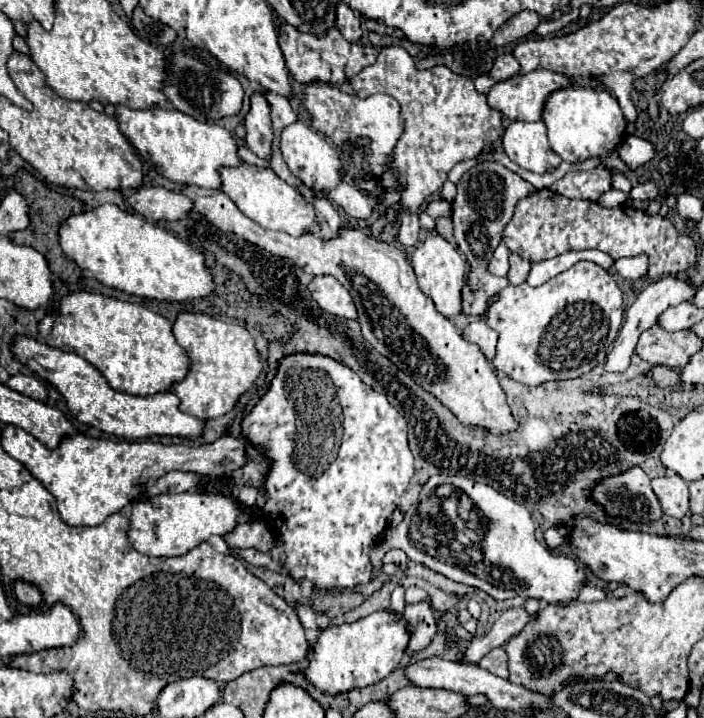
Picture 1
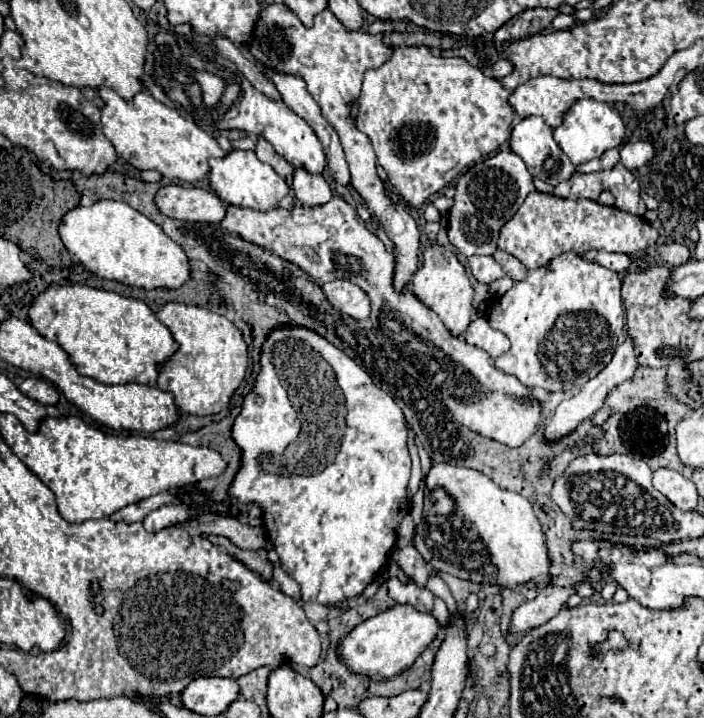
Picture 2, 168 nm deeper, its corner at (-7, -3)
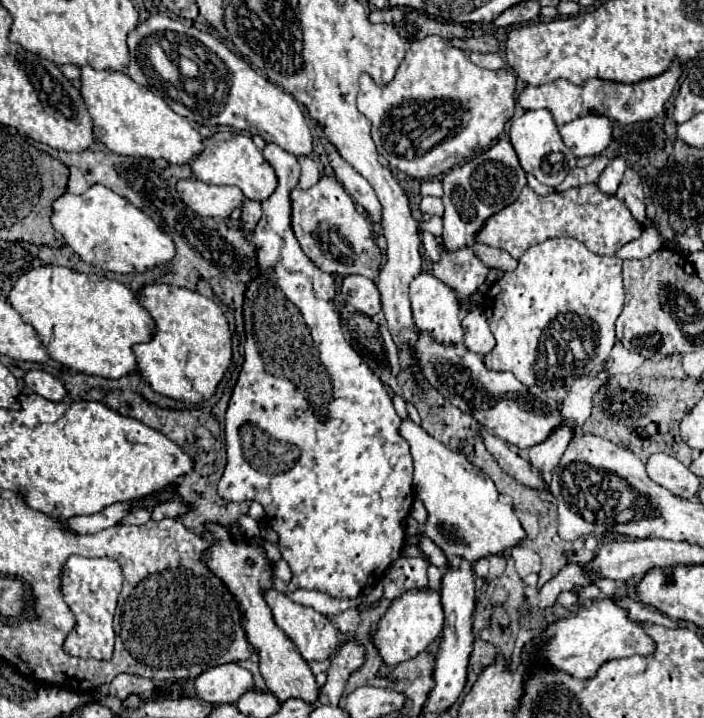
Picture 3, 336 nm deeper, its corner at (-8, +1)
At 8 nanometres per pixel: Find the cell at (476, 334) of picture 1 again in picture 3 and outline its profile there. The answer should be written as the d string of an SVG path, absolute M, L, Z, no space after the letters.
M475 307L473 311L469 311L467 317L461 321L461 327L465 331L465 347L469 351L487 355L495 347L495 337L489 331L489 325L481 307Z

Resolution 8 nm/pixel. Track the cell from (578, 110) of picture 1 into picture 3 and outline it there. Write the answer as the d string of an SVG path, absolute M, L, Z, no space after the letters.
M585 115L559 127L563 143L575 157L599 155L611 143L611 121L603 115Z

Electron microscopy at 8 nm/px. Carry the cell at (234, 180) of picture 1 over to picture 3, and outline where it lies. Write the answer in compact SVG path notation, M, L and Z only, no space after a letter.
M225 131L225 133L215 133L213 137L207 137L203 141L205 141L205 149L197 157L193 157L193 161L189 161L195 179L213 185L235 185L243 191L245 197L253 201L263 201L275 191L277 187L275 171L263 159L261 151L255 147L249 135L243 133L235 135Z

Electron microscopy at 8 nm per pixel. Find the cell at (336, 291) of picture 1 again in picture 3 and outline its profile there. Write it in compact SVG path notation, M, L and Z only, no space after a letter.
M349 275L341 283L341 293L345 303L369 317L381 311L381 293L373 279L367 279L363 275Z

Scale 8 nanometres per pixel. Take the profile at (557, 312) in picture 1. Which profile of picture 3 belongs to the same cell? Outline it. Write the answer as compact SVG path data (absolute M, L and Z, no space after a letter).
M553 237L529 247L517 269L505 273L487 293L485 315L497 345L485 355L485 367L511 371L523 385L539 385L543 391L549 391L569 387L577 377L603 365L615 345L615 319L623 307L621 263L619 257L591 253L573 237Z

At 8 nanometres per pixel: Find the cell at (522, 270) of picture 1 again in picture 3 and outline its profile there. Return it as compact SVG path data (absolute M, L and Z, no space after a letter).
M475 243L475 245L471 245L471 249L487 267L501 269L501 271L513 271L517 267L517 261L503 249L495 249L495 247L489 247L483 243Z

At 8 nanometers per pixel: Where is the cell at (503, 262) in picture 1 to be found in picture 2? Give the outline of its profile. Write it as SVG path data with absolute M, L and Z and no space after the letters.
M474 255L474 257L468 259L468 263L470 263L472 275L474 275L480 283L490 285L490 283L496 281L496 279L506 277L502 265L500 265L494 257L478 257L478 255Z

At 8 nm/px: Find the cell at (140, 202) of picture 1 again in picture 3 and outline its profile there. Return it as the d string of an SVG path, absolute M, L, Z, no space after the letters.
M183 179L177 183L179 197L203 217L229 217L243 201L241 189L233 185L209 185L197 179Z

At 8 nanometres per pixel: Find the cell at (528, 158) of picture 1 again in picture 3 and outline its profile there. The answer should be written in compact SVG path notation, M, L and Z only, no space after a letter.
M547 109L525 111L521 117L517 117L511 123L509 135L511 135L511 145L519 157L519 163L525 169L525 173L535 175L545 185L557 187L567 177L567 173L575 167L575 157L561 141L561 135L557 131L553 115Z

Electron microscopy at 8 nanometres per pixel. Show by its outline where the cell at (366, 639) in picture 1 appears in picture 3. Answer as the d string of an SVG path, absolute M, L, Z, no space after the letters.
M425 587L425 589L411 589L405 591L401 597L397 597L387 613L381 617L377 631L373 635L373 641L387 665L395 665L407 659L417 657L423 653L443 631L443 607L439 591Z

